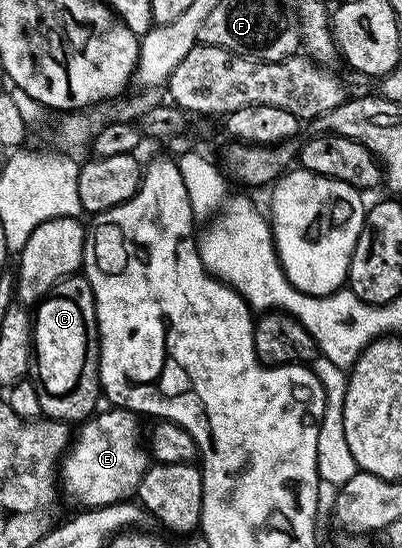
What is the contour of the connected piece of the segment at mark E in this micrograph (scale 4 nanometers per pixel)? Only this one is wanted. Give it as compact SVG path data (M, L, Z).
M106 407L89 417L76 429L71 443L59 464L59 488L81 504L82 509L120 504L136 497L137 487L151 460L143 447L142 421L138 413L127 408Z

